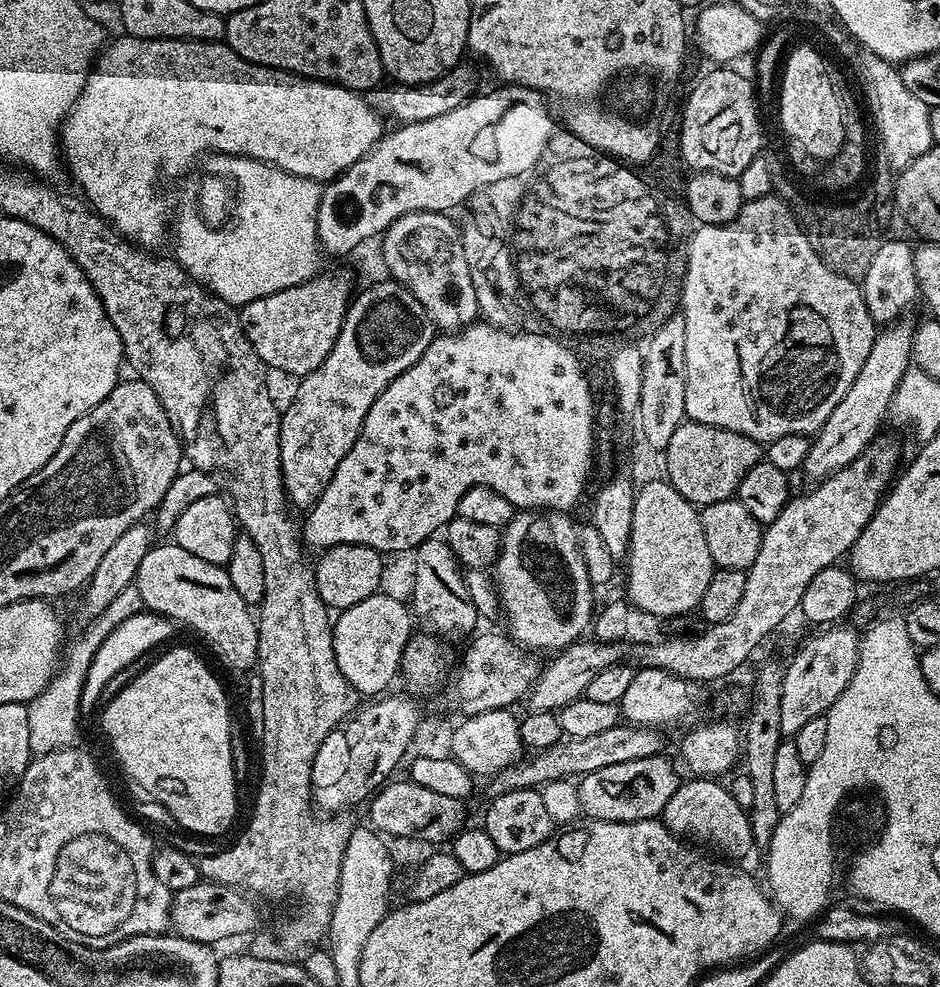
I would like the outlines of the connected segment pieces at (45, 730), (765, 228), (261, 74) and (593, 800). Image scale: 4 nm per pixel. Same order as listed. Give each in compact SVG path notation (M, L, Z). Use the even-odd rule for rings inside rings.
M136 584L126 586L125 590L122 590L117 598L114 598L110 605L106 606L102 614L93 617L88 622L89 625L80 638L73 643L72 641L69 643L61 666L57 669L57 673L52 677L51 682L48 683L41 694L36 695L26 706L29 741L33 755L50 753L54 749L65 748L77 741L75 738L78 732L78 720L82 718L82 690L84 690L86 676L88 676L96 652L112 630L118 628L124 620L144 609L142 596Z
M775 194L747 201L729 224L705 224L691 233L688 241L686 286L680 307L686 322L685 417L693 424L730 430L734 434L742 434L761 442L782 438L782 434L812 434L821 428L826 418L830 418L830 410L834 410L834 406L842 402L842 394L850 390L850 382L858 378L858 370L862 370L862 362L866 362L866 357L870 355L870 346L874 346L878 331L878 326L870 318L870 310L866 310L861 285L853 277L838 274L824 265L822 258L814 254L806 234L792 215L791 208Z
M127 34L121 35L121 40L116 40L107 45L99 53L98 59L95 61L94 67L88 74L88 81L86 86L82 90L82 94L75 108L72 109L71 115L64 121L64 127L62 129L62 160L68 168L72 171L72 176L76 179L76 184L81 188L79 191L82 193L83 199L87 201L93 212L99 214L99 216L108 221L125 240L145 249L145 250L156 250L156 247L163 242L164 239L169 239L170 236L170 208L168 212L168 204L164 201L164 196L160 193L160 187L163 186L167 180L176 180L183 172L188 172L192 168L192 163L196 159L199 161L201 158L207 157L209 154L223 154L225 156L245 156L251 160L260 160L263 164L273 164L276 168L282 169L284 172L289 172L295 176L301 176L302 178L310 178L311 180L319 180L321 182L331 182L336 177L341 176L346 170L350 170L350 166L354 166L354 162L358 162L358 158L362 158L368 151L375 146L386 131L385 121L382 119L379 112L372 107L371 103L361 93L354 92L350 88L344 88L340 84L327 84L324 80L311 80L309 76L298 76L294 72L283 72L277 68L267 68L261 64L251 64L249 60L244 60L241 56L235 52L233 48L228 47L227 43L224 42L213 42L210 40L139 40L137 36L129 36Z
M667 755L638 758L634 762L618 762L618 766L602 766L590 774L579 777L576 788L576 800L585 812L588 820L606 822L638 822L654 820L663 813L666 802L678 790L682 776L667 760Z

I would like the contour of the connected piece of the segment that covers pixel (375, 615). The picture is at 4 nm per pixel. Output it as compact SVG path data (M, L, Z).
M377 590L372 596L363 598L357 605L350 606L335 617L332 626L332 649L338 662L338 670L342 670L342 678L350 682L355 692L364 698L376 698L387 693L395 676L401 675L400 663L409 640L414 635L414 616L409 605L404 604L396 596L387 596L384 590Z

